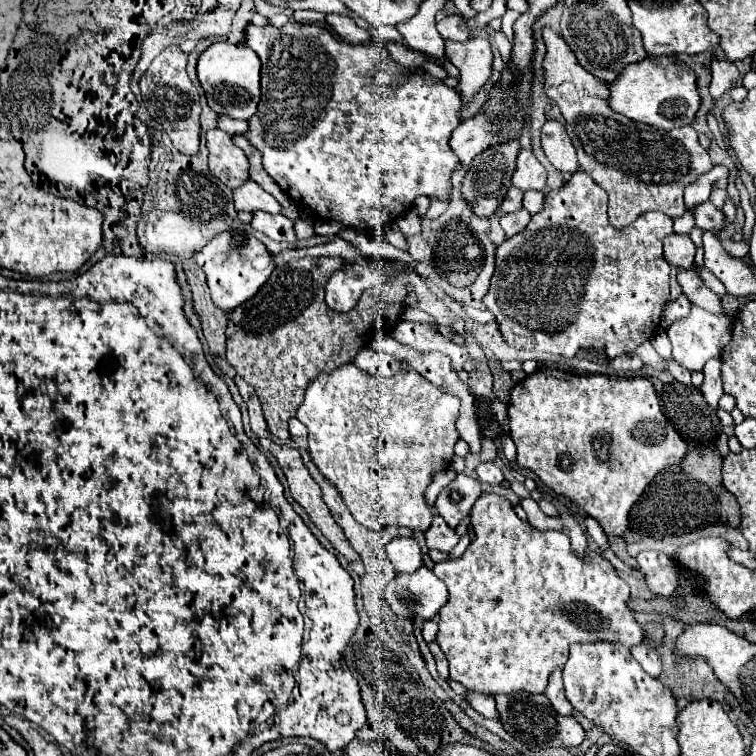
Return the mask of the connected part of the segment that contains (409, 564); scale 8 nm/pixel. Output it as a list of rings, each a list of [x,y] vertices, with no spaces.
[[[413,537],[391,539],[387,543],[387,555],[397,573],[413,573],[423,565],[419,543]]]

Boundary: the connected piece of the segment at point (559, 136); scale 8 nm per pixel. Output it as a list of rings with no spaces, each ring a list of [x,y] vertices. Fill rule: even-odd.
[[[545,121],[543,129],[541,129],[541,147],[543,147],[547,159],[561,173],[575,173],[579,169],[575,149],[569,141],[565,127],[559,121]]]

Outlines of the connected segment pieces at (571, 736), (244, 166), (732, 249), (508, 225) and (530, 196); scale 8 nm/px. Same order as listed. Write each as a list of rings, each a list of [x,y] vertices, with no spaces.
[[[511,693],[497,695],[497,711],[499,719],[509,735],[521,741],[529,749],[547,749],[547,747],[579,747],[583,741],[583,727],[575,721],[575,717],[561,717],[549,703],[545,695],[529,695],[529,693]]]
[[[209,129],[205,133],[209,149],[209,173],[225,185],[241,185],[249,179],[249,163],[245,153],[233,145],[231,137],[221,129]]]
[[[727,239],[727,241],[723,241],[723,247],[725,247],[729,253],[733,253],[733,257],[745,257],[745,255],[749,253],[749,241],[739,241],[739,243],[735,243],[735,241]]]
[[[519,209],[519,211],[503,215],[501,217],[501,227],[503,227],[503,231],[505,231],[507,237],[513,237],[513,235],[521,233],[527,227],[529,219],[531,219],[531,215],[525,209]]]
[[[525,191],[523,193],[523,207],[529,213],[537,213],[537,209],[541,209],[543,203],[543,193],[541,191]]]

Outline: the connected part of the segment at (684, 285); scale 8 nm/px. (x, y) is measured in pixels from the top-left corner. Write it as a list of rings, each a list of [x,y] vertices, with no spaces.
[[[679,271],[677,281],[679,281],[681,289],[683,289],[683,295],[693,305],[703,307],[703,309],[707,309],[711,313],[723,313],[719,297],[709,287],[705,287],[705,283],[699,279],[699,275],[695,271]]]

